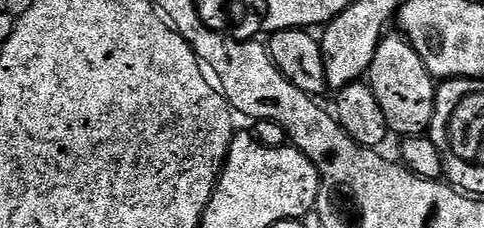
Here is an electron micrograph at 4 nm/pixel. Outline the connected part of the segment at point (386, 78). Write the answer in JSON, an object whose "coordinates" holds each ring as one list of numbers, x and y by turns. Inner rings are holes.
{"coordinates":[[387,34,376,49,376,57,368,72,368,82,380,109,384,109,387,128,399,137,421,136,434,116,436,80,424,65,420,53,401,34]]}

